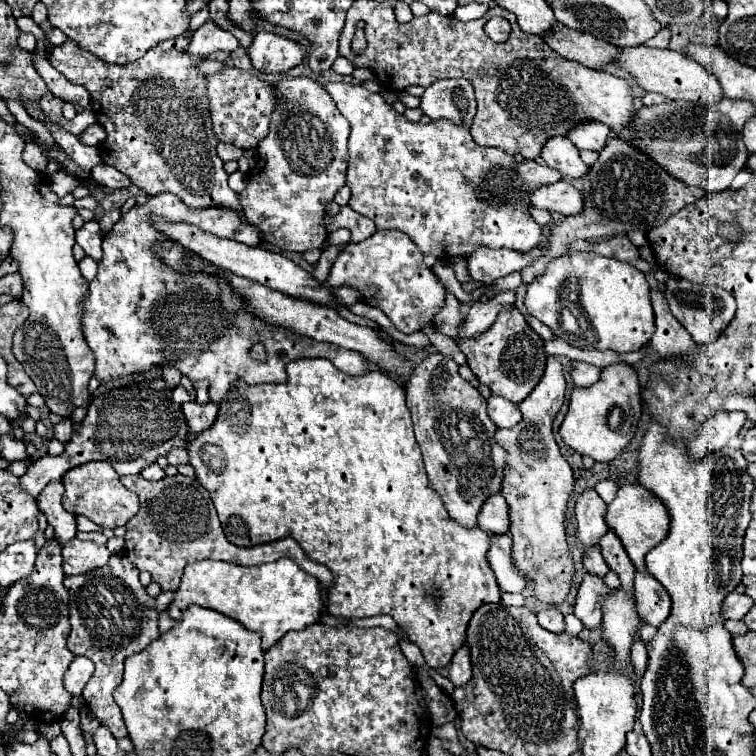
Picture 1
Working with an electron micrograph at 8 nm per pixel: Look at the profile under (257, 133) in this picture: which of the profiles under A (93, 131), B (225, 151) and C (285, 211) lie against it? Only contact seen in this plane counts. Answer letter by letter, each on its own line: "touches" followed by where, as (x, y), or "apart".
A: apart
B: touches (233, 145)
C: touches (270, 115)

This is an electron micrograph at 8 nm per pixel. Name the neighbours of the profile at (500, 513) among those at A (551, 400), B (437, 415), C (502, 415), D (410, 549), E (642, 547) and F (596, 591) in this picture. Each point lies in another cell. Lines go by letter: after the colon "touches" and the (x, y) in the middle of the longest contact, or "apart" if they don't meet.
A: touches (507, 510)
B: touches (481, 507)
C: apart
D: touches (482, 529)
E: apart
F: apart

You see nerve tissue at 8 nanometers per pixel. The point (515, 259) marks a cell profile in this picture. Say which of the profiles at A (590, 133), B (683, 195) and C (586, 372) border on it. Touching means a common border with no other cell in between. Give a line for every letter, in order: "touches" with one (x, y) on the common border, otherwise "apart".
A: apart
B: touches (530, 262)
C: apart

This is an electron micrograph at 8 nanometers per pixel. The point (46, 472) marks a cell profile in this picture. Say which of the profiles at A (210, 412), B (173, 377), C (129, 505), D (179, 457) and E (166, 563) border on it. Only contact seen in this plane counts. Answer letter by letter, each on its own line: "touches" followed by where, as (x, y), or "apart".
A: touches (186, 421)
B: touches (167, 382)
C: touches (92, 461)
D: touches (175, 447)
E: touches (130, 474)

